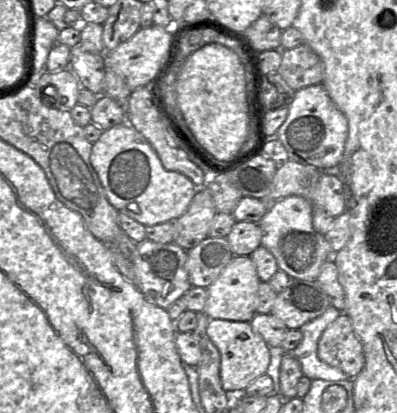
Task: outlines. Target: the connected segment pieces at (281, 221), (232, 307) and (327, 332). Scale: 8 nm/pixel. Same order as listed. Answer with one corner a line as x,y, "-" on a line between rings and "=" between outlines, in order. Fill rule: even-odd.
287,196
272,203
258,222
262,230
261,245
275,257
279,269
293,279
316,280
321,267
334,253
324,235
314,230
312,212
313,205
306,198
=
234,256
217,279
207,287
203,313
210,319
250,322
256,314
257,292
261,280
249,256
=
341,313
322,332
317,355
324,363
346,373
349,379
354,379
361,372
365,365
363,346
346,313

